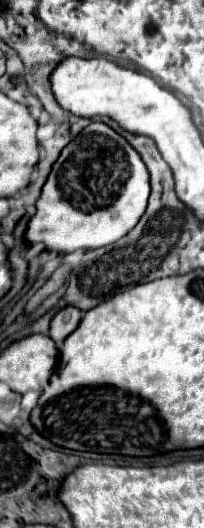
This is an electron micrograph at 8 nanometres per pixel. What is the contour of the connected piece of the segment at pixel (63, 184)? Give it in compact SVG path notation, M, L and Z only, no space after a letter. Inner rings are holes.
M91 122L87 128L83 128L83 138L79 132L79 136L63 148L61 156L53 164L53 170L37 200L37 214L29 220L25 238L29 244L45 242L47 250L57 250L63 254L69 254L79 248L93 250L109 246L123 238L139 222L147 208L149 190L149 172L139 152L105 122Z

